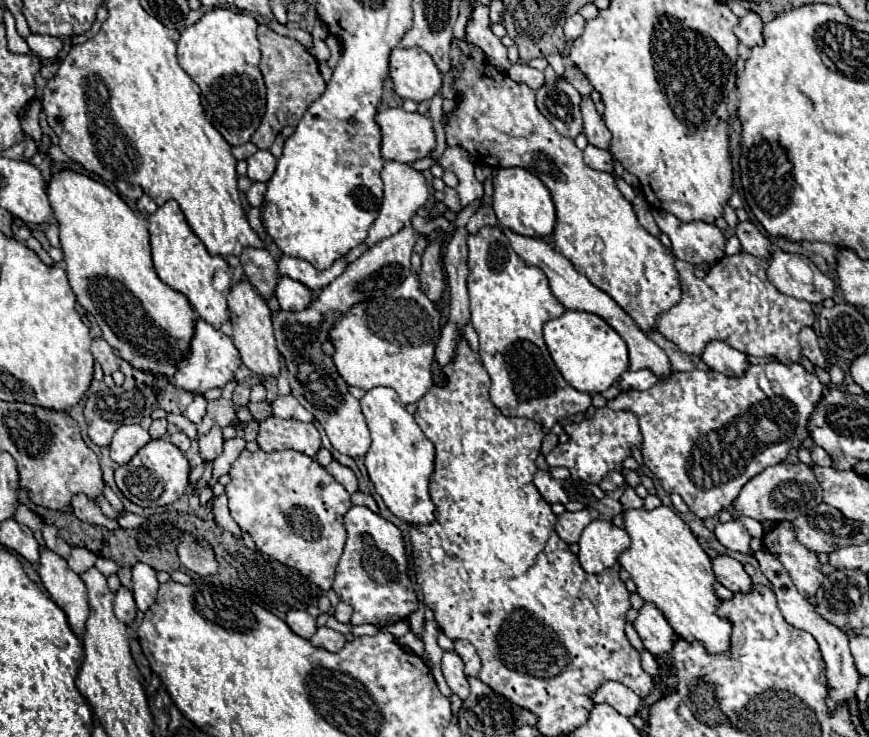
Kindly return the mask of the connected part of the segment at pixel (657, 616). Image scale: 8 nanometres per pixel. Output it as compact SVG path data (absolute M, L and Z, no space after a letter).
M641 606L639 616L633 622L637 634L643 640L643 646L653 654L667 654L673 646L675 632L663 612L657 606Z

